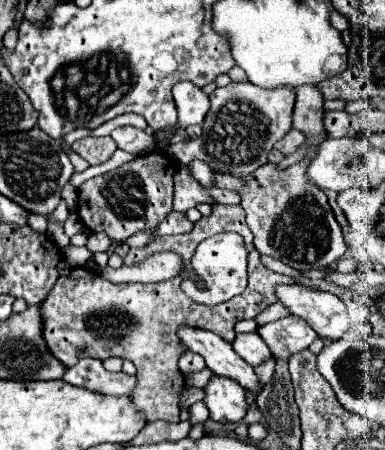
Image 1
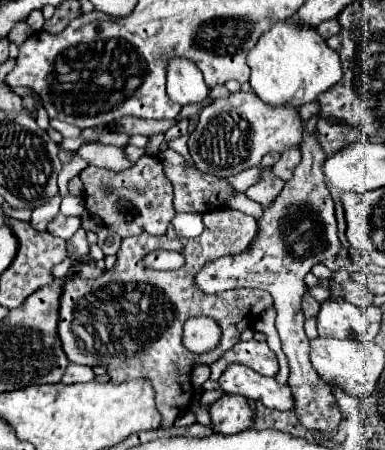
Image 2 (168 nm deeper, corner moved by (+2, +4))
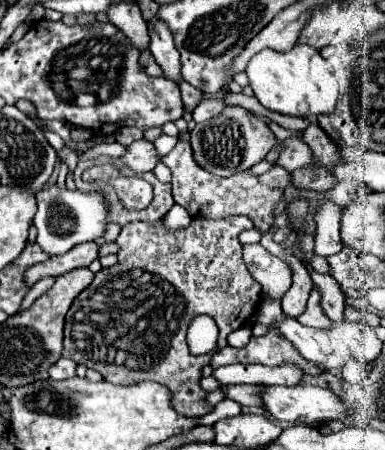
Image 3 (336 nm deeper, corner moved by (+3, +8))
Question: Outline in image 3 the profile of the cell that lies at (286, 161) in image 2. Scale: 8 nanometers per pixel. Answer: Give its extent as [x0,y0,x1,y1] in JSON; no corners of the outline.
[162,142,292,234]

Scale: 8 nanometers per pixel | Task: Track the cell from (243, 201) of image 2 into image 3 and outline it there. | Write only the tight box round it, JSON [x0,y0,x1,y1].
[244,244,292,300]

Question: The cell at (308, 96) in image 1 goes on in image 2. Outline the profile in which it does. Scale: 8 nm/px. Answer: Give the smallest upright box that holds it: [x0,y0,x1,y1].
[197,134,341,434]

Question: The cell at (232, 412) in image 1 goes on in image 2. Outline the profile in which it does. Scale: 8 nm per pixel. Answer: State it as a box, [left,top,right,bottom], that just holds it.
[211,394,255,434]

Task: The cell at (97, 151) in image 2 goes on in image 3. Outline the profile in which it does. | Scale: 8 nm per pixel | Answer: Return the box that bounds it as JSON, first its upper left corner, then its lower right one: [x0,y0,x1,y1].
[120,140,158,172]

